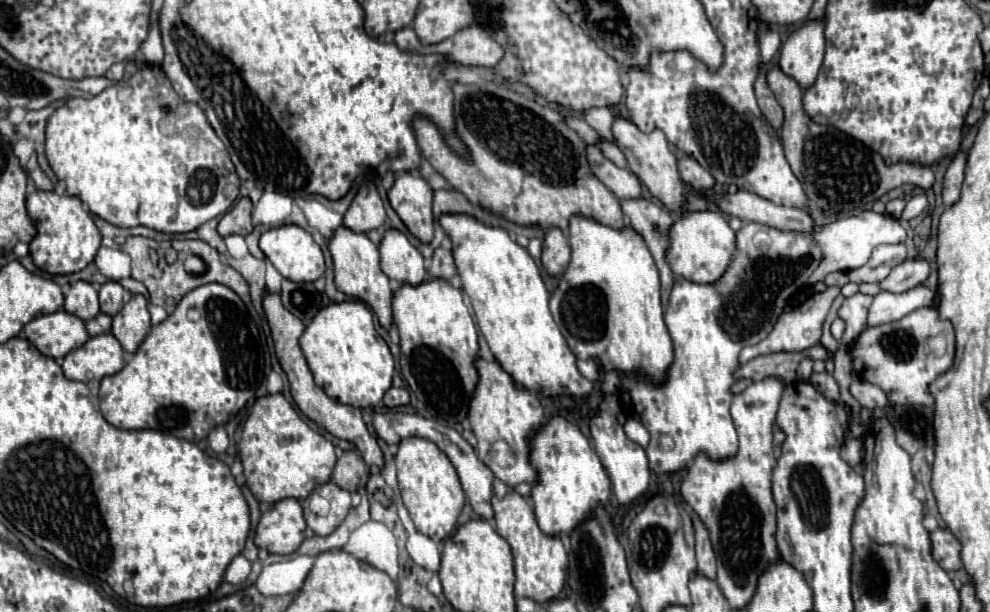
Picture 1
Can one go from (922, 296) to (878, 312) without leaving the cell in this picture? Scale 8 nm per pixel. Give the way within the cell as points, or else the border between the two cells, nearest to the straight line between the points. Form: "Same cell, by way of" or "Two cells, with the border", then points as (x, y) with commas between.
Same cell, by way of (898, 305)

